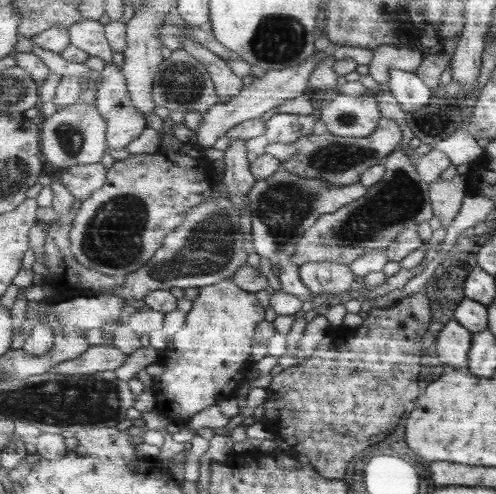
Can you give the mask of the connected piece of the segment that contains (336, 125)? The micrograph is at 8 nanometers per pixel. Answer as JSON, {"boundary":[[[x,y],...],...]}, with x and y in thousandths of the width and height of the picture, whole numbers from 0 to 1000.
{"boundary":[[[683,188],[645,227],[645,243],[677,275],[734,279],[750,273],[770,239],[764,206],[748,194]]]}

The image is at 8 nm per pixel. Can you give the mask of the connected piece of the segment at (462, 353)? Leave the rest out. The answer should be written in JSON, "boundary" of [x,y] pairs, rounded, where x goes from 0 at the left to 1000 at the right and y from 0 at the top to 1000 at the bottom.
{"boundary":[[[911,644],[883,676],[879,717],[891,725],[891,733],[931,745],[944,737],[944,713],[954,686],[956,676]]]}

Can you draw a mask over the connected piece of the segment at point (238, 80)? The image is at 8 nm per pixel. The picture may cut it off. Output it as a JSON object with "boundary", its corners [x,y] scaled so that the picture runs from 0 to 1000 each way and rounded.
{"boundary":[[[375,71],[375,79],[371,79],[371,99],[417,134],[448,206],[476,198],[498,174],[488,154],[472,150],[452,115],[435,109],[425,97],[415,97],[395,79],[387,79],[383,71]]]}

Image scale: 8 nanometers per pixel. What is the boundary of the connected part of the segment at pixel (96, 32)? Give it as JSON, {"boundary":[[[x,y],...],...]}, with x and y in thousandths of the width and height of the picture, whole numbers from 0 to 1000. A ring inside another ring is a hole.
{"boundary":[[[169,38],[143,61],[145,85],[165,101],[179,105],[183,113],[208,117],[218,128],[230,121],[230,97],[214,69],[214,49],[198,40]]]}

